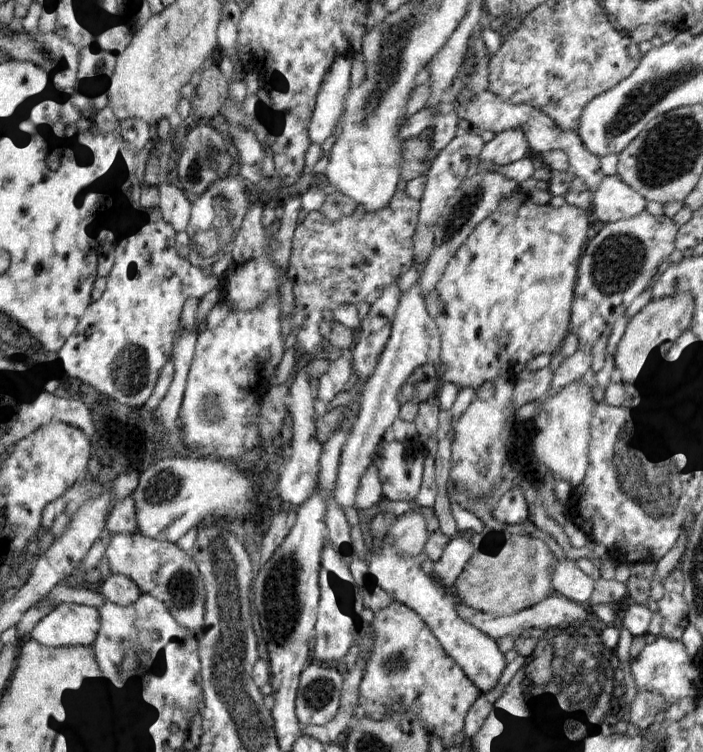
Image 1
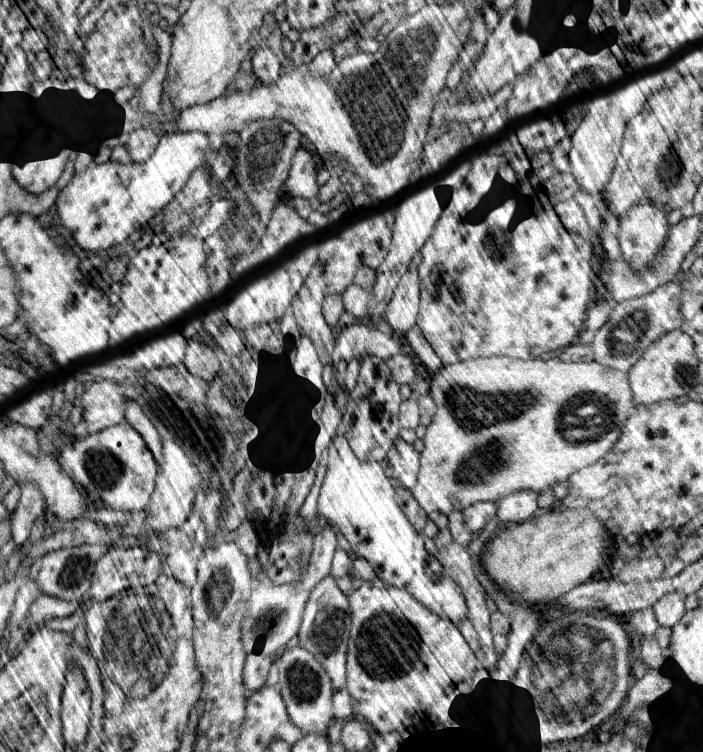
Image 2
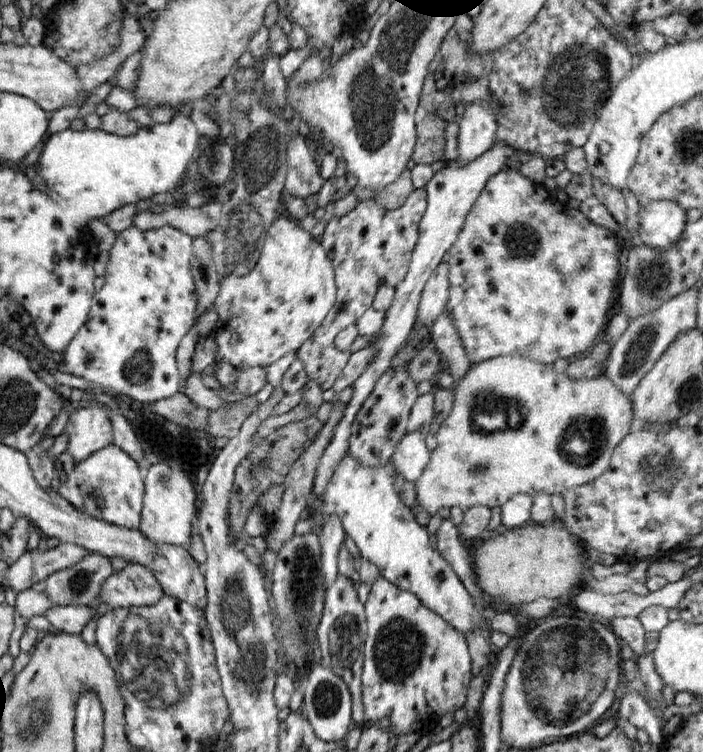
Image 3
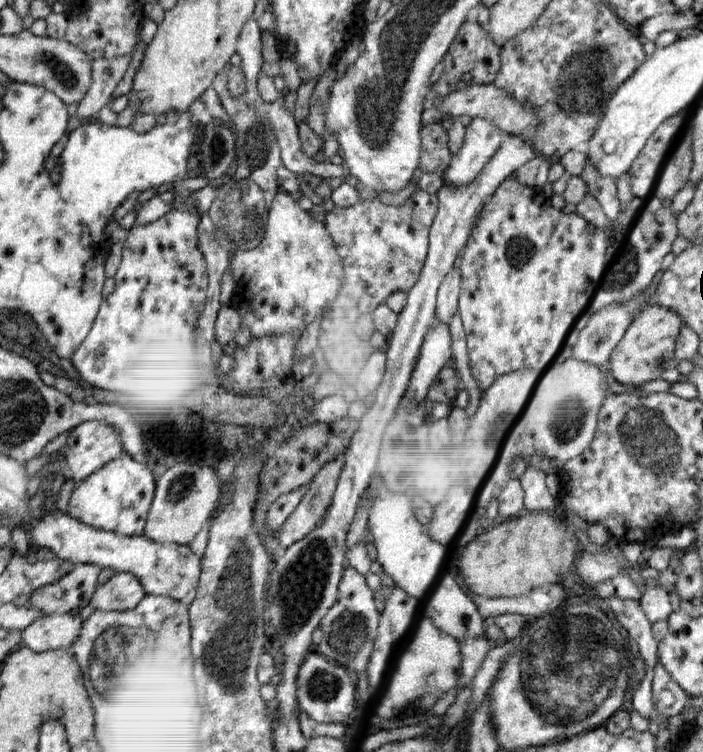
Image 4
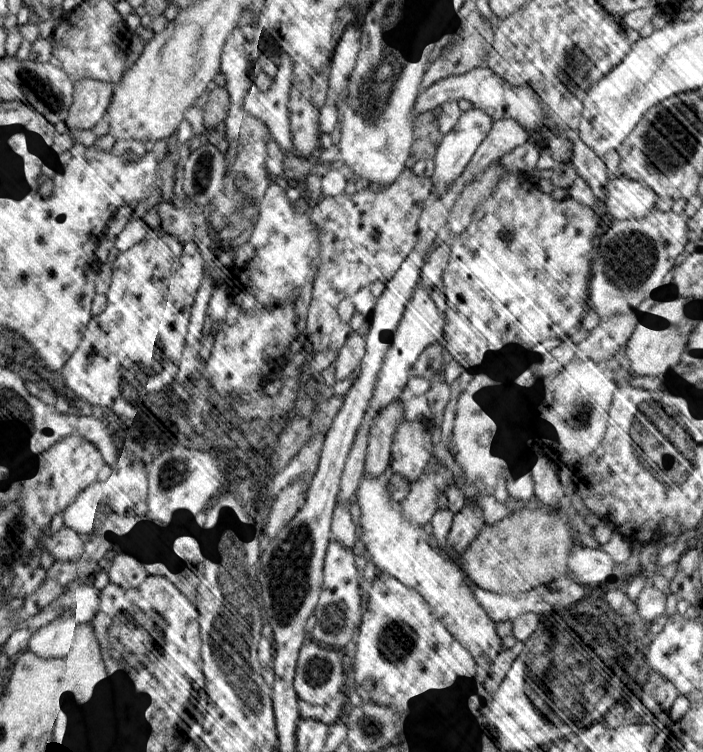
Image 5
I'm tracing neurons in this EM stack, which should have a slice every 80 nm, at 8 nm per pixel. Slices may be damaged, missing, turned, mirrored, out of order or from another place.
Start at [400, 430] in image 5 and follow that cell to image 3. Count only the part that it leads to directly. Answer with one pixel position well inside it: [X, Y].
[410, 456]

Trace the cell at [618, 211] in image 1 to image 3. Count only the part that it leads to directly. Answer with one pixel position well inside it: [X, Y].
[662, 223]

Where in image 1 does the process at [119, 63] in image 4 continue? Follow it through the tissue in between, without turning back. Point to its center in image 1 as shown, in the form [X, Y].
[96, 67]

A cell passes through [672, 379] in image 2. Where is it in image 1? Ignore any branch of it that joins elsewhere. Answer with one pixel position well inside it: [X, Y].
[647, 338]

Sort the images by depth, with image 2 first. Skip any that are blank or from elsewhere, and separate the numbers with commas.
2, 3, 4, 5, 1

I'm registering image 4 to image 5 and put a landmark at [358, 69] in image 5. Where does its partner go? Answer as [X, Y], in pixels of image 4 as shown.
[357, 86]

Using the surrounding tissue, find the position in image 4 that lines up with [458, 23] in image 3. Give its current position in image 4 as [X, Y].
[468, 24]

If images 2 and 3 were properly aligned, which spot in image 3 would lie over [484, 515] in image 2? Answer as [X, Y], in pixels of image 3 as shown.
[490, 517]

